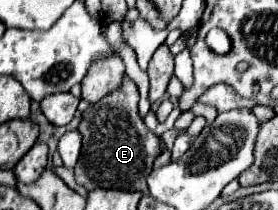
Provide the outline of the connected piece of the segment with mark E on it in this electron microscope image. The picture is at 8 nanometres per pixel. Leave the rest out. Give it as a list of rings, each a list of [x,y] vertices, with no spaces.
[[[125,77],[123,85],[117,91],[113,91],[111,95],[107,95],[105,99],[101,99],[85,111],[79,123],[83,147],[81,157],[75,165],[75,181],[83,185],[87,191],[95,187],[109,187],[147,193],[147,177],[153,169],[155,157],[161,153],[161,147],[159,137],[153,135],[139,117],[137,101],[137,87],[129,77]]]

